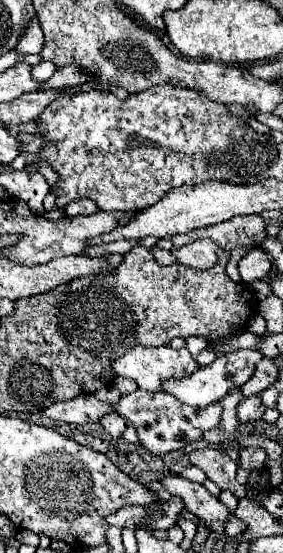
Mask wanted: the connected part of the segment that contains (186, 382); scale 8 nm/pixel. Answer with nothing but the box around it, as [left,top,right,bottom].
[162,350,264,406]

